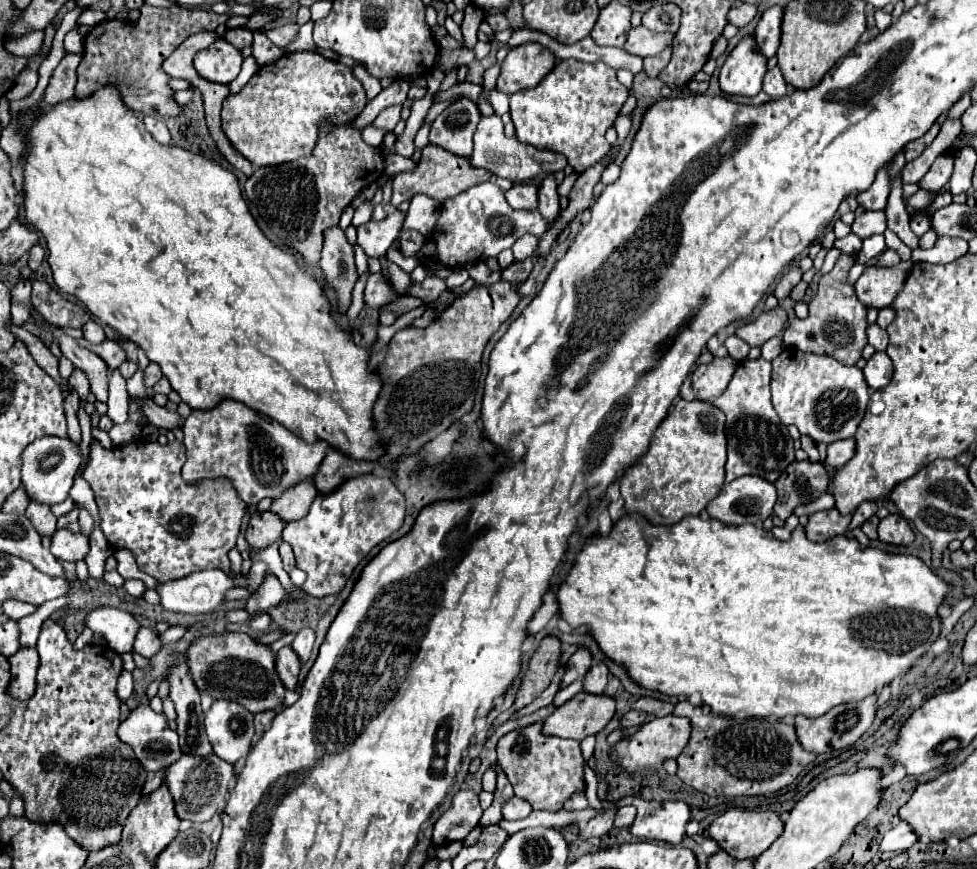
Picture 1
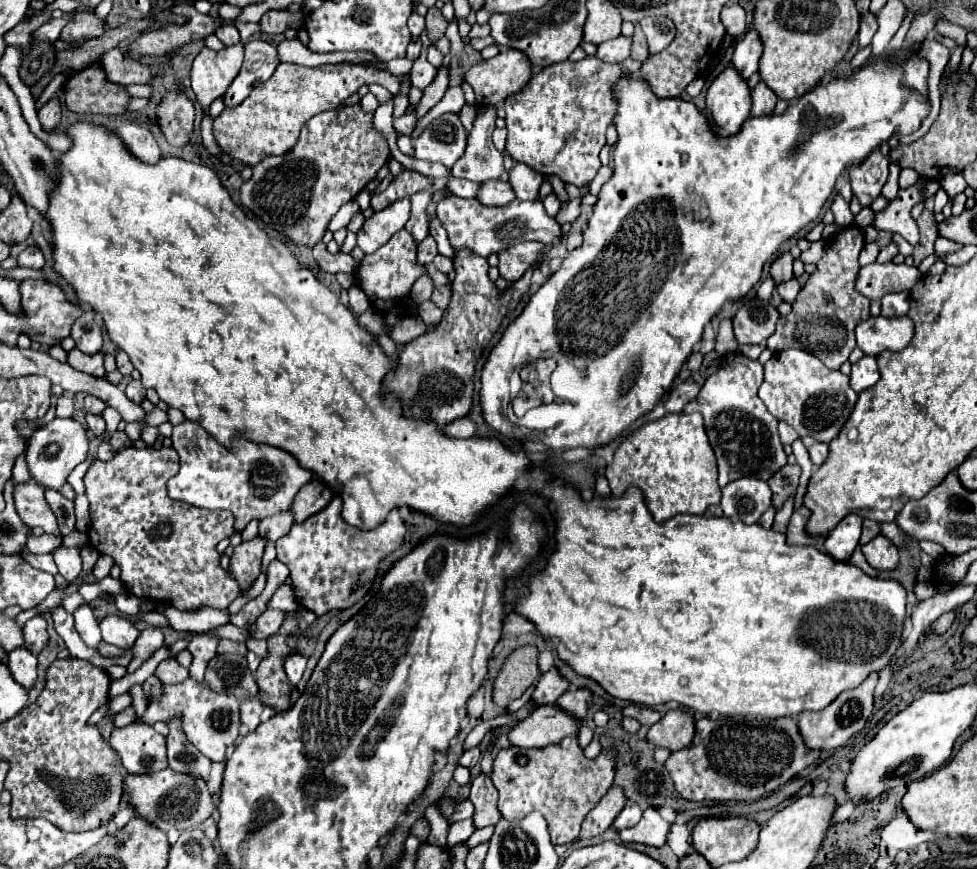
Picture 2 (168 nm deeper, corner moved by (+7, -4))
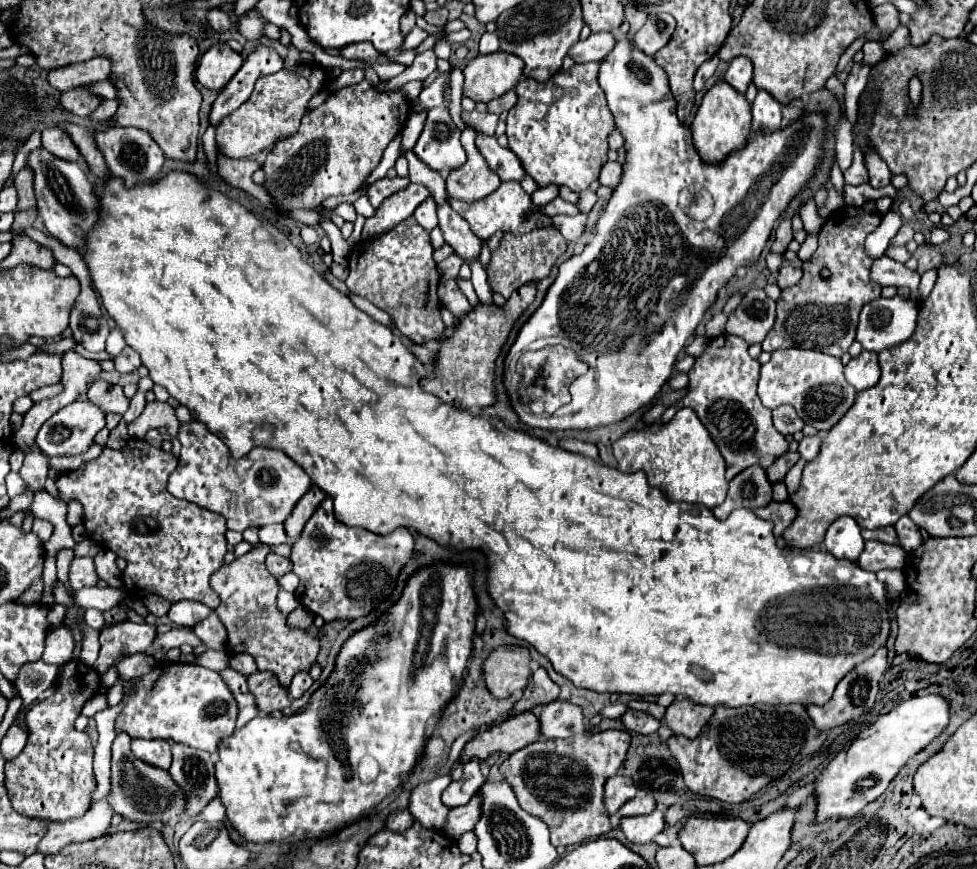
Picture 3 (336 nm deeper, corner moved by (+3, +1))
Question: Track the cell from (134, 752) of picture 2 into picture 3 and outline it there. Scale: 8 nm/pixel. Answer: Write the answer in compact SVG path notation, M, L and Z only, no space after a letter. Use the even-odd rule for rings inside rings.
M133 738L131 740L131 752L135 754L135 758L157 766L157 768L169 768L171 764L171 748L167 740L145 740L145 738Z

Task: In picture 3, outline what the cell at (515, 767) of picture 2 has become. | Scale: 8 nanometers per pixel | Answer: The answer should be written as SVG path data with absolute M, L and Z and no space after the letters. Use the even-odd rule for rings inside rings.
M605 730L587 738L567 738L567 740L537 740L513 754L499 766L503 780L513 788L519 806L529 814L543 818L551 830L553 846L573 846L585 840L599 838L611 830L609 816L603 810L603 784L609 776L615 776L625 760L631 744L631 734L625 730Z

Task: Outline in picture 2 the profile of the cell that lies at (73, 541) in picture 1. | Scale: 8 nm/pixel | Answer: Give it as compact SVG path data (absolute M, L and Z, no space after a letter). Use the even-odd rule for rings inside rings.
M59 547L55 553L55 563L59 567L59 573L63 575L63 579L67 583L75 583L83 571L81 567L81 555L77 549L65 549L65 547Z

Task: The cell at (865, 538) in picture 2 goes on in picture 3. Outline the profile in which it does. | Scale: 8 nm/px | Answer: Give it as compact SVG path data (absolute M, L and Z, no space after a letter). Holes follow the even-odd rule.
M889 526L889 528L875 528L875 530L863 530L863 538L865 540L881 540L881 542L897 544L897 536L895 536L893 526Z

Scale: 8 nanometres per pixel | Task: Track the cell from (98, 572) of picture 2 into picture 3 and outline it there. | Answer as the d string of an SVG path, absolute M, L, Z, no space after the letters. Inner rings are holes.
M103 548L97 556L95 556L95 566L97 566L97 574L101 580L105 580L109 586L113 588L121 588L123 582L121 582L121 572L119 568L115 566L115 552L113 550L107 550Z

